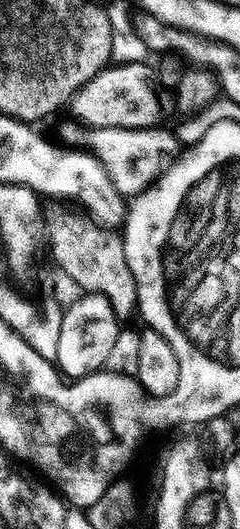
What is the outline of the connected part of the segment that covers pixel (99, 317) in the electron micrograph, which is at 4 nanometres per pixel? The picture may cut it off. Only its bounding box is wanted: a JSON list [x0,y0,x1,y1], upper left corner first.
[57,294,120,378]

